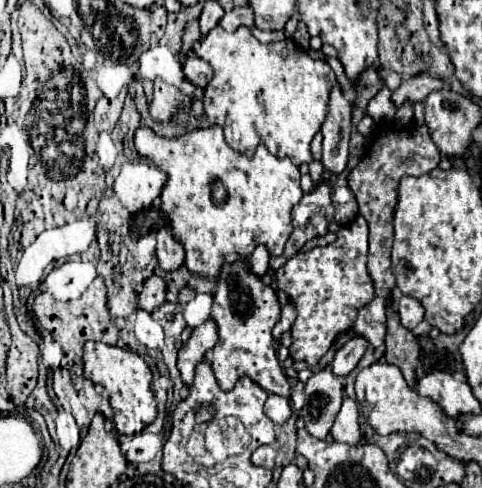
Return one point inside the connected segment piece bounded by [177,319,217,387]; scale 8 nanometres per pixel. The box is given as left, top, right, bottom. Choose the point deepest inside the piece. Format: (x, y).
(204, 337)

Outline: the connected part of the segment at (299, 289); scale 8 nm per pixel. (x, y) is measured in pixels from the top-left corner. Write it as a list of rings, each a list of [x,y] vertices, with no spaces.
[[[357,215],[353,223],[343,225],[337,231],[333,243],[315,247],[307,253],[299,251],[275,273],[277,287],[289,295],[289,301],[297,311],[297,319],[291,327],[293,345],[289,347],[293,361],[317,365],[335,339],[353,327],[357,311],[373,301],[375,289],[367,271],[367,235],[365,217]]]

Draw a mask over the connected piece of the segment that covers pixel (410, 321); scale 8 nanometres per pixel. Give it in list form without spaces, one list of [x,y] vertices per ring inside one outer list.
[[[407,295],[399,297],[397,311],[399,311],[399,317],[401,317],[401,325],[407,327],[407,329],[415,329],[415,325],[421,323],[423,315],[425,315],[423,305],[417,299],[407,297]]]

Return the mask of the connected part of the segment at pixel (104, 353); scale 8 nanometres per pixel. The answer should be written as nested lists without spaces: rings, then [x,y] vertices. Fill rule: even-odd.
[[[87,341],[83,349],[83,363],[85,363],[85,379],[103,385],[109,395],[151,395],[151,369],[149,365],[133,351],[111,347],[105,343]]]

